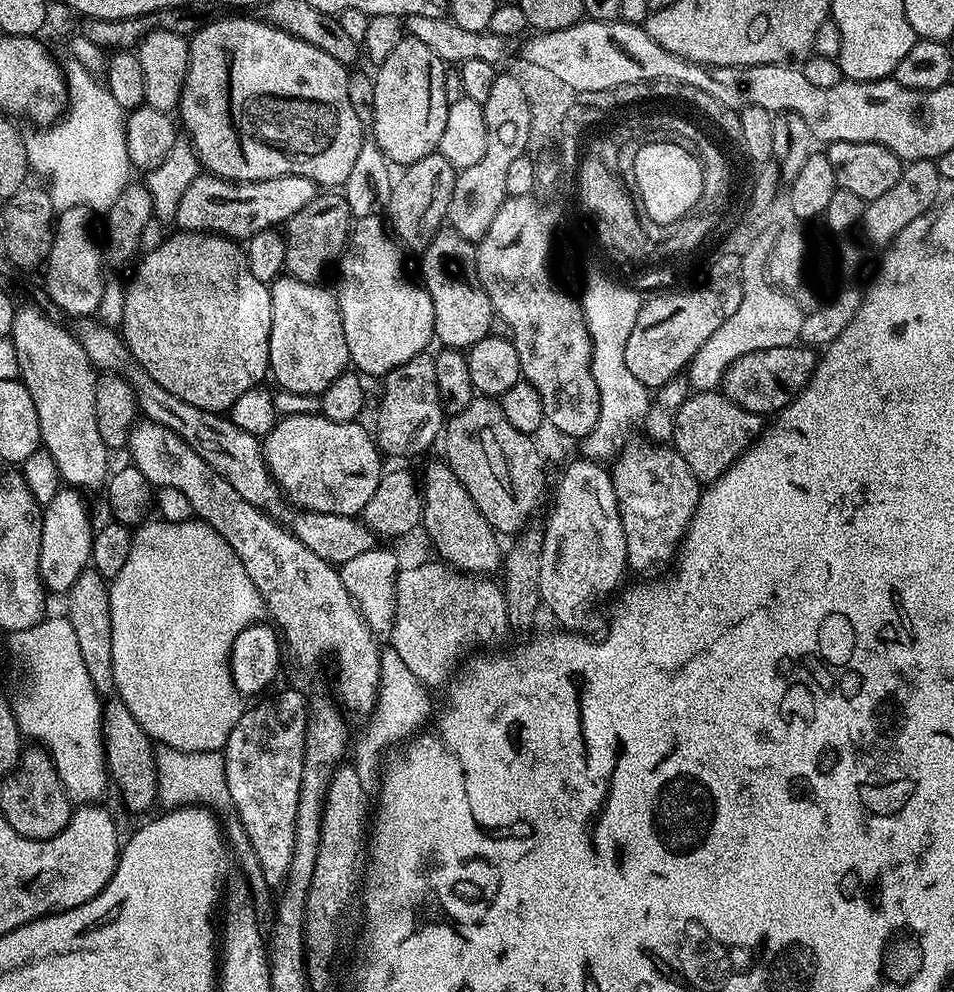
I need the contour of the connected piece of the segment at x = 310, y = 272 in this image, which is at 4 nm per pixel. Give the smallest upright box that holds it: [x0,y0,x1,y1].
[283,190,354,283]

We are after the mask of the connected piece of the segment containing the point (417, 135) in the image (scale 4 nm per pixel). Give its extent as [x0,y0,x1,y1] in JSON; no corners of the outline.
[371,38,449,166]

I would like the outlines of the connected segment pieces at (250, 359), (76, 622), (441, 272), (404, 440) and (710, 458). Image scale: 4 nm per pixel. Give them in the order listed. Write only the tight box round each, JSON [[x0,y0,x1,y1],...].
[[122,231,272,414],[66,566,157,812],[422,230,494,350],[374,354,446,456],[670,391,760,482]]

